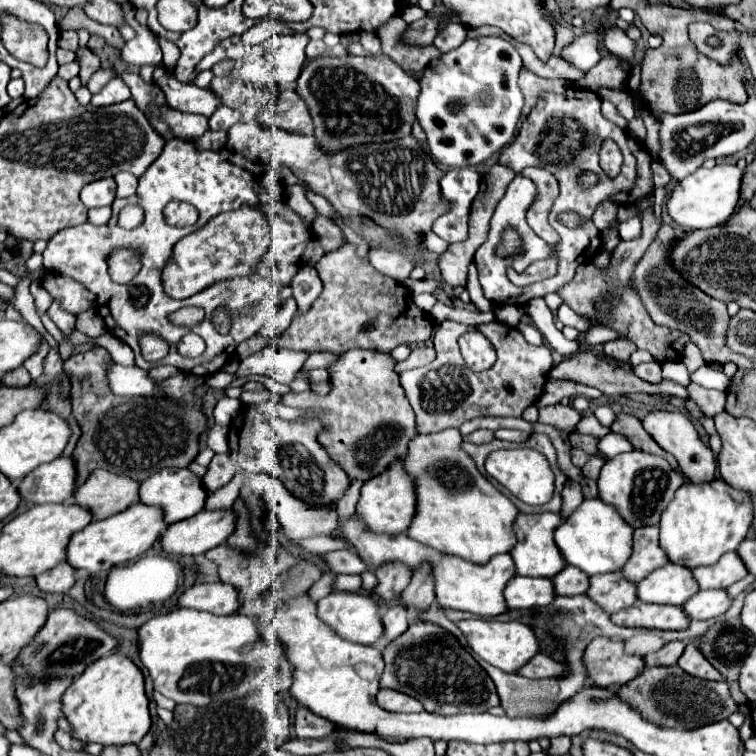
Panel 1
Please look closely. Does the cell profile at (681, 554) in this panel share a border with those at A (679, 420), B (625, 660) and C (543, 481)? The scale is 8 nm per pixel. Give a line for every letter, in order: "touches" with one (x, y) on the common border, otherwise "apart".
A: touches (701, 482)
B: apart
C: apart

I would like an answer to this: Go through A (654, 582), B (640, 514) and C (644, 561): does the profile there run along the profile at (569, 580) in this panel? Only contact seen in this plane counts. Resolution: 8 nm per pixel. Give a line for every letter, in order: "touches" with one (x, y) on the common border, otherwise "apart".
A: apart
B: apart
C: apart

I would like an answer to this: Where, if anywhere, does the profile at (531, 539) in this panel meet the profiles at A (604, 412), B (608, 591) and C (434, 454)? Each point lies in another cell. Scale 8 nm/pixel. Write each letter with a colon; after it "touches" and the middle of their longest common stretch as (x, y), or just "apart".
A: apart
B: apart
C: touches (513, 532)

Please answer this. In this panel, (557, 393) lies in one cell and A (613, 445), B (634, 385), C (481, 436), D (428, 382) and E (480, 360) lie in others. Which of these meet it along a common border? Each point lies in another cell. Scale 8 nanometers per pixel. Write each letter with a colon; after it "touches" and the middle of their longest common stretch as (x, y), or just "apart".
A: apart
B: touches (580, 382)
C: apart
D: touches (543, 389)
E: apart

